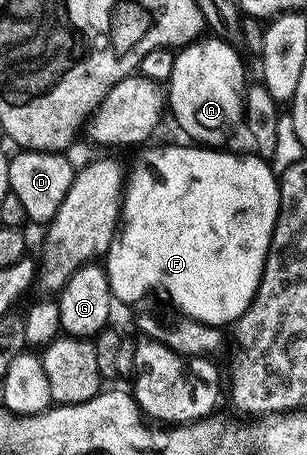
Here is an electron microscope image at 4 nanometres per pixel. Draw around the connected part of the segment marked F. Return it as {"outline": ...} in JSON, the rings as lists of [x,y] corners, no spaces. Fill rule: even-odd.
{"outline":[[[190,147],[194,149],[154,149],[146,153],[134,165],[134,173],[129,174],[124,186],[124,212],[120,218],[118,232],[110,245],[108,254],[108,272],[110,275],[110,292],[122,301],[142,301],[145,293],[154,293],[163,289],[174,300],[174,305],[185,316],[197,319],[207,327],[231,324],[232,319],[244,315],[246,306],[254,298],[254,290],[262,278],[264,254],[270,249],[270,230],[276,227],[278,218],[278,181],[270,181],[272,169],[257,155],[250,157],[222,157],[223,150],[218,147]]]}

